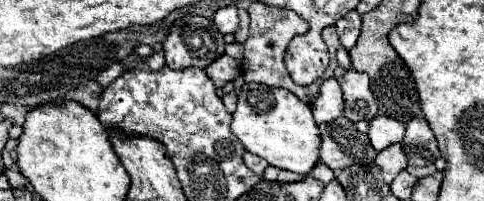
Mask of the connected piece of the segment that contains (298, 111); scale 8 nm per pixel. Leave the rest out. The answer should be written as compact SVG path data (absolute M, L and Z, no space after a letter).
M243 84L239 92L237 110L231 120L233 134L241 140L245 150L261 156L271 166L309 174L319 160L319 128L313 120L311 106L301 102L285 88L271 88L263 84Z

